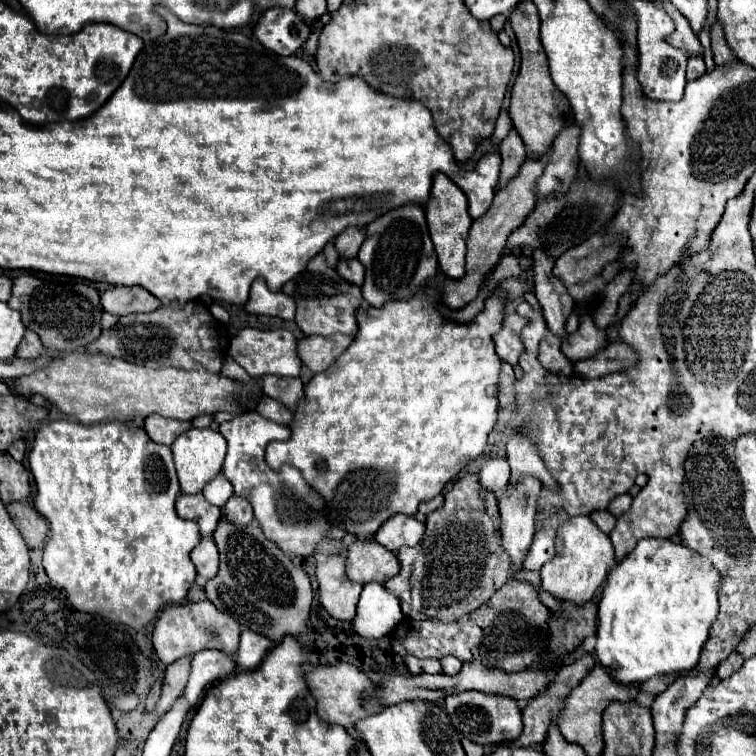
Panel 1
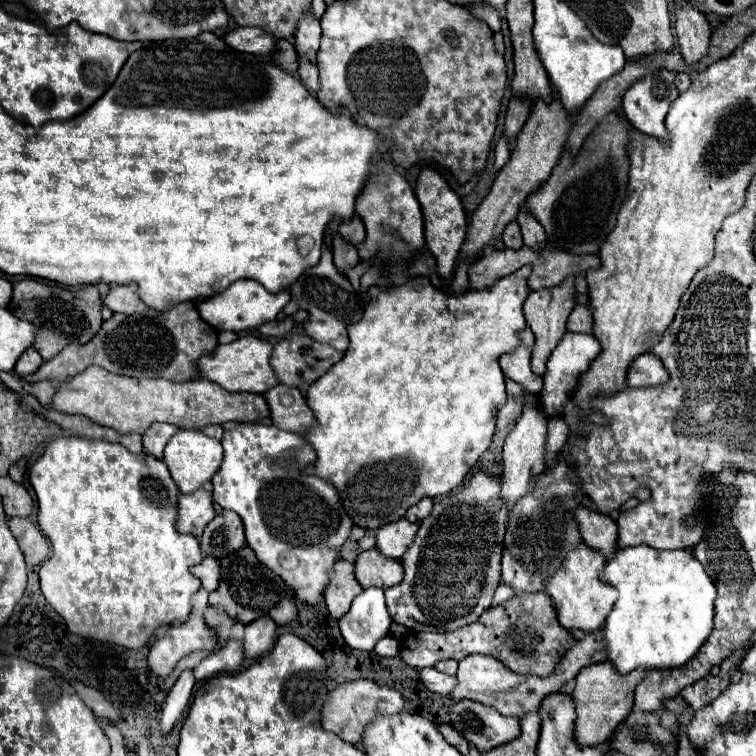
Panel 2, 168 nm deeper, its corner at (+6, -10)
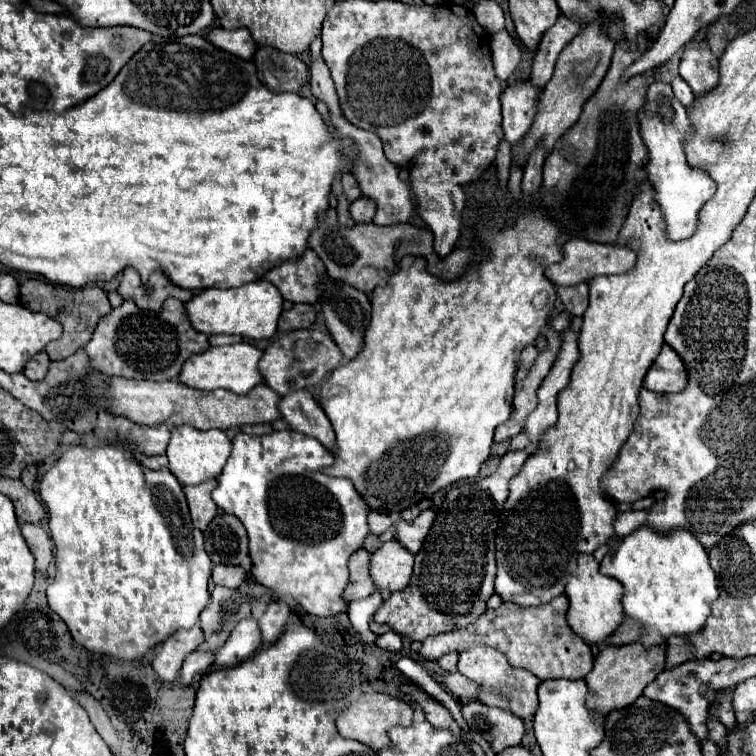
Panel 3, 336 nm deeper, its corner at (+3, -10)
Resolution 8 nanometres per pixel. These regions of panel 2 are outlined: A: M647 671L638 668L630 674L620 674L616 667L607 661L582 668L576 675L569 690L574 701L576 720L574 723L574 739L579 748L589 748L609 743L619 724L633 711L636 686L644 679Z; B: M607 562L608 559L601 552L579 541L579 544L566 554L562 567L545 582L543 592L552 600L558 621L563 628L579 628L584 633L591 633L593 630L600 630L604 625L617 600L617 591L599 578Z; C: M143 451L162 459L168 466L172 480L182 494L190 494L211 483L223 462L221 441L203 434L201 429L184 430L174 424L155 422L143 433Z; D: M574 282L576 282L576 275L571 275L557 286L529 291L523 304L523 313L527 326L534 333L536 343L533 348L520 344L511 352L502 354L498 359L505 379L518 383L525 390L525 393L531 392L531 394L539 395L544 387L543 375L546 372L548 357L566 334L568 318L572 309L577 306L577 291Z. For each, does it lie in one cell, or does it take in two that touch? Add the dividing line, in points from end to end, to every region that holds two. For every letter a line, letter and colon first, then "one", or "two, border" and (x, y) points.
A: one
B: one
C: two, border (178, 428), (165, 444), (162, 458)
D: two, border (533, 348), (530, 353), (531, 369), (542, 376)

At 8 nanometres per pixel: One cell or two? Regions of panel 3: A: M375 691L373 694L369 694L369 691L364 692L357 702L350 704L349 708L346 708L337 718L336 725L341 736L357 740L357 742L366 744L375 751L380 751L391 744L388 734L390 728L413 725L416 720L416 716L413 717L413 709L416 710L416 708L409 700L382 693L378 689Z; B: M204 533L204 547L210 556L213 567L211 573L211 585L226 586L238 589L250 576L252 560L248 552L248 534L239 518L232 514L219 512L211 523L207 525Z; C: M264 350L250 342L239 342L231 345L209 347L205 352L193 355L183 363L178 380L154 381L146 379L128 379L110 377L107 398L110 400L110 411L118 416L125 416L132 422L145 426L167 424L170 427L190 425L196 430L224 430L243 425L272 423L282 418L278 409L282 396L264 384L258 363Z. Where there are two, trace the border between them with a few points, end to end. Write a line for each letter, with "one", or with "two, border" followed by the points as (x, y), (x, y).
A: one
B: two, border (213, 565), (219, 563), (241, 565), (248, 570)
C: two, border (177, 381), (198, 389), (221, 387), (239, 394), (263, 383)

